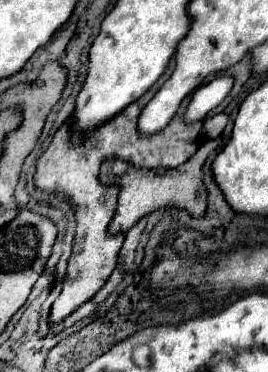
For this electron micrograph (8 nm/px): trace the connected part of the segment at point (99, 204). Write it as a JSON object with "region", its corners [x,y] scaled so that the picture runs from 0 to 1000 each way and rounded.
{"region":[[[590,218],[590,228],[567,228],[560,245],[545,245],[515,272],[485,277],[448,309],[433,309],[396,336],[366,341],[351,358],[321,363],[291,384],[261,379],[261,320],[246,320],[246,331],[209,352],[194,384],[179,390],[179,401],[149,417],[134,438],[134,465],[127,465],[134,508],[172,513],[172,519],[246,524],[284,583],[284,632],[276,632],[269,685],[254,696],[254,728],[239,745],[231,788],[216,793],[216,804],[201,809],[187,831],[187,868],[231,868],[306,815],[336,809],[403,755],[440,702],[440,675],[455,664],[463,637],[396,632],[396,605],[410,599],[425,578],[425,556],[433,556],[433,503],[381,503],[366,492],[366,460],[373,460],[381,433],[410,422],[440,422],[455,433],[485,433],[493,444],[515,444],[515,454],[597,454],[597,449],[627,454],[627,449],[679,444],[701,422],[731,411],[731,401],[754,384],[754,331],[709,331],[709,336],[687,331],[679,320],[687,288],[664,293],[657,315],[612,352],[567,368],[515,363],[507,352],[515,309],[530,288],[575,261],[575,250],[604,234],[604,223],[612,218]]]}

